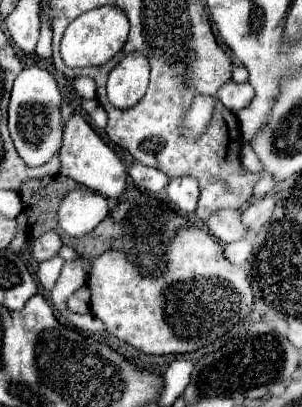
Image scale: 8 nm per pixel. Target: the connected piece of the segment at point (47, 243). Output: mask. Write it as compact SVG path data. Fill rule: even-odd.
M49 231L37 239L31 241L31 255L37 259L37 261L45 261L45 259L51 259L59 253L59 249L63 247L63 241L57 233Z

